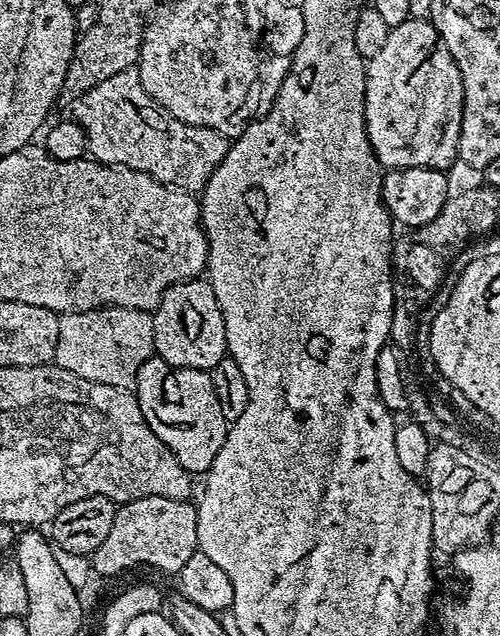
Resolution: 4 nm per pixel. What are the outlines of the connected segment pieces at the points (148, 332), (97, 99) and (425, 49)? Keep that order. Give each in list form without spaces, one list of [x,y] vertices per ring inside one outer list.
[[[111,307],[60,316],[55,363],[70,370],[70,374],[78,374],[78,378],[132,388],[138,370],[153,359],[155,351],[152,312]]]
[[[132,68],[98,83],[93,89],[73,101],[71,108],[73,119],[86,130],[89,155],[93,159],[112,167],[148,173],[156,181],[170,185],[172,188],[182,189],[184,192],[193,194],[203,192],[206,182],[229,152],[231,141],[220,131],[210,130],[209,127],[190,126],[189,123],[174,118],[164,108],[156,106],[146,94],[139,73]]]
[[[410,18],[406,22],[402,22],[397,28],[392,29],[390,38],[386,38],[383,50],[374,59],[367,61],[366,71],[368,73],[366,78],[366,134],[370,138],[370,146],[374,150],[376,157],[380,159],[381,165],[388,170],[393,168],[451,169],[451,164],[455,165],[458,160],[458,138],[462,130],[464,91],[462,90],[462,74],[458,70],[450,50],[446,50],[446,42],[442,42],[436,27],[427,20],[413,20]]]

